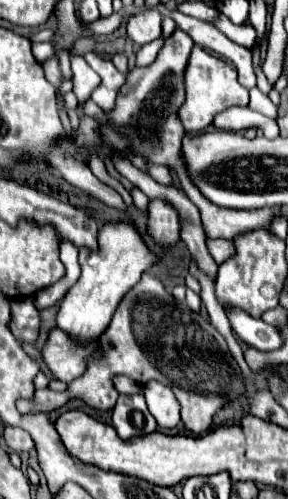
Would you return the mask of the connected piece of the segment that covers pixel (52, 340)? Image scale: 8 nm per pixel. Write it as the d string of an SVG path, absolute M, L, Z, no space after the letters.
M50 329L44 347L40 349L44 365L50 369L54 379L70 383L84 373L86 357L98 347L98 343L90 343L86 347L76 347L68 335L60 329Z

